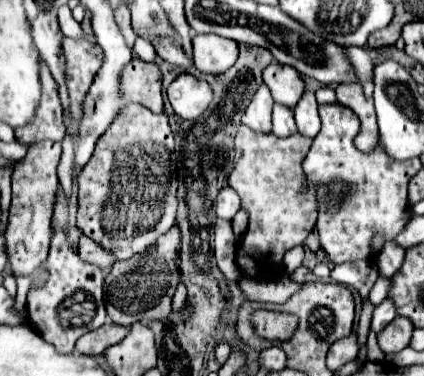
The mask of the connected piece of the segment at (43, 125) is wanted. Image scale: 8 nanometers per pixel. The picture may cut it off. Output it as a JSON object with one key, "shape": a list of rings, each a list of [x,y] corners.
{"shape":[[[42,65],[42,103],[36,111],[34,123],[30,127],[16,129],[16,141],[24,145],[32,145],[34,141],[42,141],[42,139],[62,141],[64,135],[66,135],[66,127],[62,121],[62,107],[58,103],[58,87],[48,67]]]}

